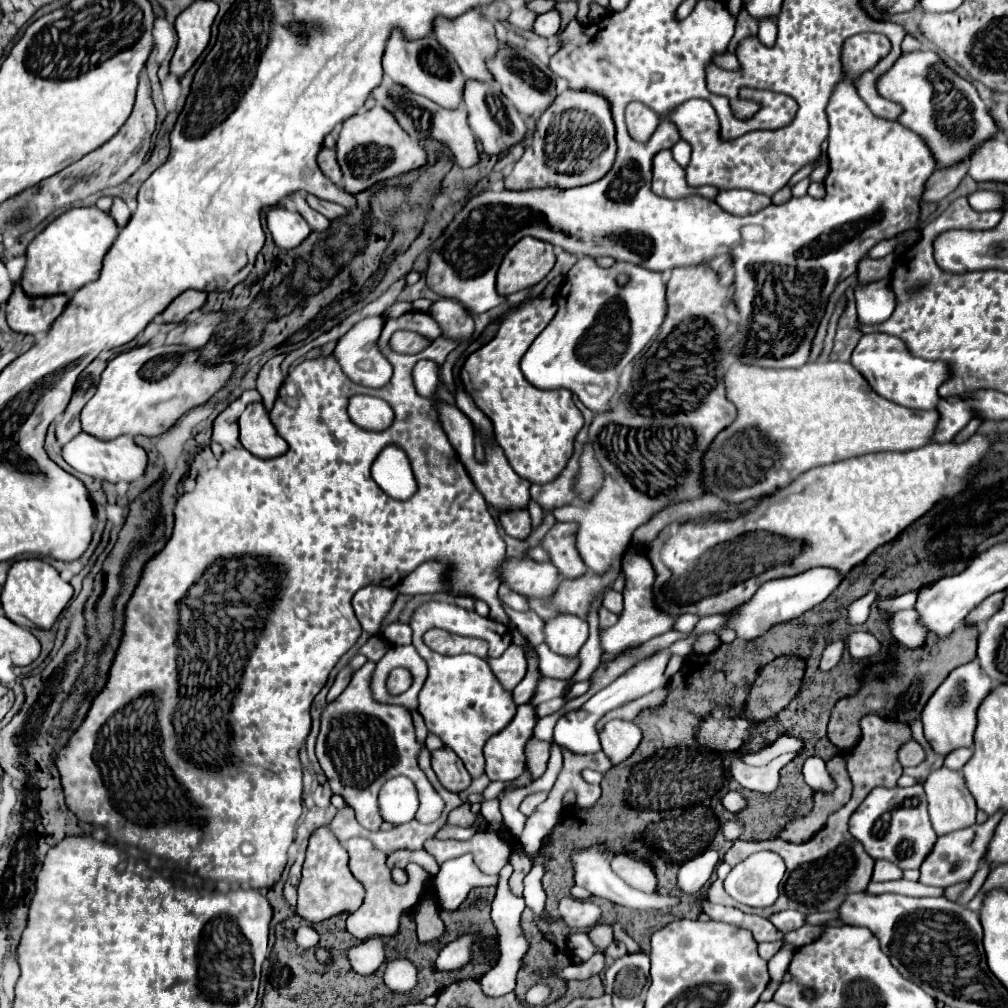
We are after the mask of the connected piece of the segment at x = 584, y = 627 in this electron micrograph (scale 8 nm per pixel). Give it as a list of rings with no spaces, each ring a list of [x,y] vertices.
[[[560,614],[554,620],[546,622],[544,632],[550,650],[566,658],[576,658],[588,640],[588,624],[572,614]]]

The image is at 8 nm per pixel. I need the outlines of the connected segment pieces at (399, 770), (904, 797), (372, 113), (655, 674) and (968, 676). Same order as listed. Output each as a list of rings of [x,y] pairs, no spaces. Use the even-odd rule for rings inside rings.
[[[366,662],[350,680],[348,688],[338,696],[338,700],[334,700],[332,704],[326,706],[326,710],[322,712],[322,726],[320,726],[320,734],[318,734],[318,740],[316,740],[316,758],[318,758],[318,764],[320,768],[324,770],[328,782],[330,782],[330,788],[334,794],[340,794],[346,804],[352,808],[354,806],[354,812],[356,812],[356,820],[362,824],[362,826],[370,831],[376,831],[382,824],[382,817],[378,812],[378,792],[384,784],[384,780],[388,778],[394,778],[394,776],[408,776],[416,788],[418,788],[418,794],[420,794],[420,817],[428,821],[419,821],[423,824],[430,824],[437,820],[443,809],[444,802],[434,786],[428,782],[426,774],[420,770],[418,766],[418,752],[422,750],[420,748],[420,742],[416,740],[414,736],[414,726],[412,726],[412,718],[410,718],[410,712],[400,708],[400,706],[388,706],[388,704],[378,704],[374,702],[372,698],[372,692],[370,692],[370,676],[374,672],[374,662]]]
[[[914,784],[910,788],[874,788],[860,808],[850,816],[848,830],[858,842],[862,842],[864,850],[874,860],[894,862],[902,870],[918,870],[938,840],[928,818],[922,784]]]
[[[374,106],[368,112],[354,114],[342,124],[340,136],[336,140],[336,154],[344,174],[342,184],[350,194],[358,194],[374,186],[376,182],[388,180],[408,170],[416,170],[426,164],[424,148],[418,142],[410,140],[410,136],[396,124],[394,116],[382,106]]]
[[[698,636],[680,640],[680,642],[672,644],[670,648],[664,648],[662,652],[656,652],[652,658],[646,658],[644,662],[638,662],[636,666],[632,666],[630,670],[626,670],[622,676],[618,676],[612,684],[608,684],[606,688],[602,688],[600,692],[596,692],[582,708],[564,714],[564,716],[556,722],[554,740],[556,740],[562,748],[566,748],[566,750],[570,750],[570,752],[574,752],[574,754],[598,752],[598,748],[600,748],[598,730],[596,730],[598,720],[600,720],[606,712],[610,712],[610,710],[614,710],[614,708],[618,708],[618,706],[624,706],[624,704],[628,704],[628,702],[632,702],[632,700],[636,700],[636,698],[642,698],[644,694],[648,694],[648,692],[660,688],[660,676],[664,674],[664,668],[666,668],[666,664],[668,664],[670,654],[678,654],[678,656],[686,658],[688,654],[694,652],[692,646],[694,646],[696,638],[698,638]]]
[[[978,660],[968,662],[964,666],[958,666],[932,694],[932,698],[926,702],[920,722],[924,726],[924,736],[934,748],[936,754],[946,756],[948,752],[954,752],[956,748],[972,748],[974,744],[974,730],[978,724],[976,712],[982,704],[982,700],[992,692],[994,684],[984,676]]]

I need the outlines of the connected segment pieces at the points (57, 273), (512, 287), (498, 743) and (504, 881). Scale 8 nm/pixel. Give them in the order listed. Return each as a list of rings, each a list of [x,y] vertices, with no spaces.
[[[72,208],[48,224],[26,250],[26,266],[20,278],[20,286],[28,296],[54,296],[74,294],[84,284],[98,280],[102,258],[110,250],[118,236],[118,226],[98,208]]]
[[[522,238],[502,260],[498,270],[498,292],[510,294],[522,288],[538,284],[552,268],[556,256],[552,244],[540,242],[536,238]]]
[[[531,704],[519,705],[512,724],[486,742],[486,776],[490,780],[512,782],[522,776],[526,762],[525,746],[537,721]]]
[[[506,864],[500,872],[500,880],[498,880],[498,890],[496,890],[496,898],[492,900],[492,920],[498,928],[498,934],[500,934],[500,960],[498,964],[480,978],[480,986],[482,986],[482,992],[486,996],[492,996],[492,998],[498,998],[498,996],[504,996],[508,992],[514,990],[516,986],[516,972],[520,970],[520,964],[522,964],[522,958],[528,950],[528,942],[520,930],[520,914],[522,910],[526,908],[524,904],[524,898],[522,896],[514,896],[510,892],[510,886],[508,886],[508,878],[512,874],[512,866]]]

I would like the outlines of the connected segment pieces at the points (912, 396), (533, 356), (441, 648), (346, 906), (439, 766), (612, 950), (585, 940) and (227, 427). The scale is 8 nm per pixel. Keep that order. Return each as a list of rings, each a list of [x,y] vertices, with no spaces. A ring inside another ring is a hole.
[[[885,333],[863,335],[852,353],[850,362],[856,364],[856,369],[862,373],[874,391],[896,404],[914,410],[936,408],[940,400],[938,388],[950,376],[948,364],[916,358],[909,352],[902,339]]]
[[[592,258],[578,260],[570,272],[568,282],[560,288],[556,296],[558,312],[554,320],[544,328],[544,332],[532,342],[522,358],[522,374],[540,390],[566,388],[574,392],[580,402],[594,414],[608,412],[612,408],[612,398],[618,390],[618,378],[622,370],[644,350],[644,346],[658,334],[660,324],[666,316],[666,286],[660,272],[640,268],[636,264],[614,262],[610,268],[600,268]],[[626,272],[630,282],[626,286],[616,284],[616,274]]]
[[[428,630],[424,634],[424,642],[438,654],[476,654],[486,656],[486,642],[484,640],[470,640],[468,636],[458,636],[446,630]]]
[[[328,826],[316,828],[316,832],[310,836],[306,860],[302,866],[296,914],[308,922],[322,922],[344,910],[354,912],[362,904],[362,900],[364,900],[364,888],[362,884],[358,884],[358,880],[352,876],[348,868],[348,852],[336,840],[336,836],[332,836]]]
[[[450,748],[432,752],[432,768],[434,768],[438,780],[442,782],[442,786],[450,792],[462,792],[472,782],[462,760]]]
[[[612,942],[610,948],[608,948],[608,952],[606,952],[606,966],[610,966],[614,958],[620,958],[624,954],[626,954],[626,946],[620,944],[620,942]]]
[[[572,932],[566,942],[568,942],[568,948],[572,950],[572,954],[576,954],[580,958],[590,958],[596,952],[602,952],[604,954],[602,948],[596,948],[592,944],[592,940],[590,940],[590,936],[586,932]]]
[[[244,390],[242,396],[236,398],[236,400],[214,420],[212,440],[218,442],[218,444],[222,444],[224,448],[236,448],[236,446],[240,446],[240,440],[238,440],[238,418],[240,418],[240,414],[244,412],[244,408],[246,408],[250,402],[256,402],[256,400],[262,400],[256,390]]]

